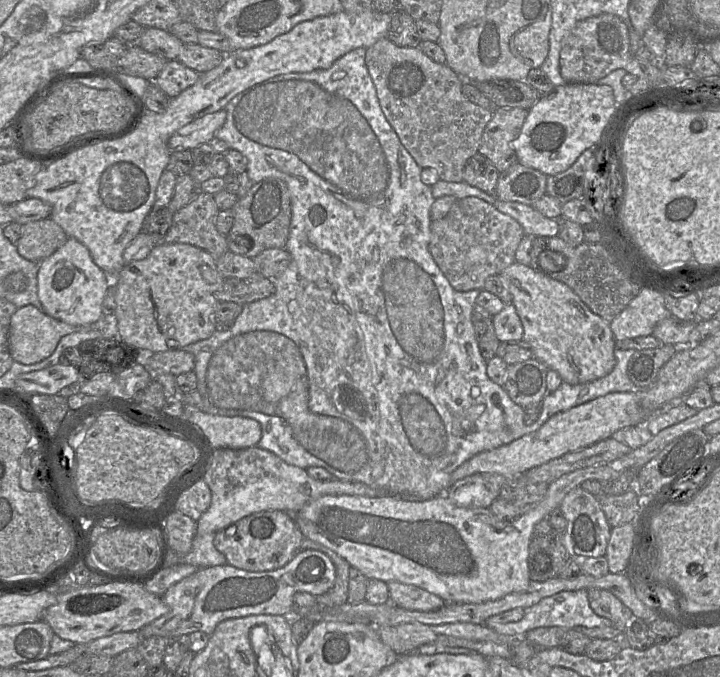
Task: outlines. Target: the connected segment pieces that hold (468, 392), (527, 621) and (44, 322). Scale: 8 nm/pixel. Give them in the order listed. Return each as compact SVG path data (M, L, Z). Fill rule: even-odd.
M366 48L353 49L338 58L329 68L310 72L290 72L256 83L236 96L225 106L225 123L215 132L215 137L241 152L248 160L246 172L253 183L267 177L283 180L291 195L292 217L285 248L291 254L287 269L276 279L275 292L266 297L243 305L241 314L227 330L216 330L209 338L189 344L182 349L195 357L194 372L197 376L197 390L203 399L203 411L222 416L241 416L256 420L261 425L262 436L257 446L268 450L288 464L307 469L311 466L326 468L336 479L361 482L386 493L408 500L424 501L442 495L450 487L453 471L474 455L509 444L512 441L538 430L552 416L567 411L588 401L609 393L630 392L635 386L627 375L629 359L635 350L614 350L616 365L605 377L584 384L572 385L566 382L543 398L538 419L526 425L524 409L515 404L503 387L487 376L487 361L482 357L475 338L472 312L478 294L483 289L470 291L455 290L433 259L429 242L431 238L430 210L435 199L454 196L462 199L478 197L495 205L495 194L468 184L465 181L450 182L439 179L431 187L421 180L422 168L401 143L397 133L386 119L376 87L365 63Z
M580 589L576 591L561 591L549 597L545 597L537 604L524 608L525 613L521 620L510 623L499 623L494 625L491 629L495 632L506 635L525 635L526 632L539 627L563 627L566 630L575 627L599 627L599 626L613 626L611 620L597 615L590 607L587 589Z
M26 305L18 308L11 317L8 347L13 361L30 365L48 358L56 349L60 339L72 332L106 330L111 327L112 320L104 319L103 315L93 324L73 326L47 315L43 309L38 309L33 305Z

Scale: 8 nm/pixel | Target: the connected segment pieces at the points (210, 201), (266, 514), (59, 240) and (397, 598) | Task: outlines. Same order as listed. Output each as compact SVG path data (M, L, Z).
M199 187L196 197L174 214L164 242L197 246L217 260L229 250L226 236L216 228L218 212L214 195L200 191Z
M268 510L248 515L215 533L214 546L227 559L227 564L251 571L270 571L286 565L301 549L304 537L294 515Z
M51 218L29 222L16 246L19 254L33 262L41 262L60 249L69 239L65 231Z
M396 581L387 583L390 603L405 610L430 612L444 607L447 603L439 596L422 588Z

